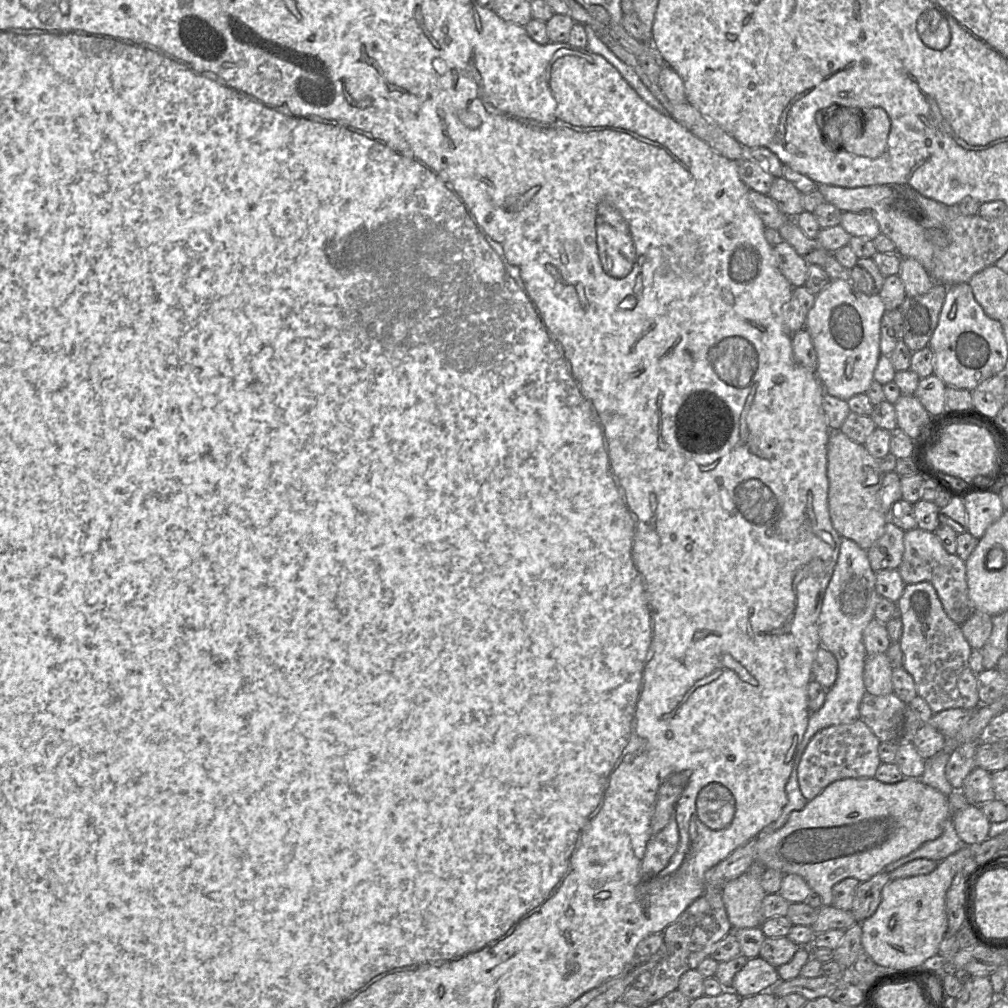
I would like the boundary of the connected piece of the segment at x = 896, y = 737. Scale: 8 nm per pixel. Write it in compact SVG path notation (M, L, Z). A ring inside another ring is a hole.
M866 692L860 703L859 719L880 742L898 742L902 736L906 706L893 692L887 695Z

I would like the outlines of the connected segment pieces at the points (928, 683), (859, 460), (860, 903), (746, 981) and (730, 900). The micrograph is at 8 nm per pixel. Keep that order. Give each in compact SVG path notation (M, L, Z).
M929 582L907 584L896 604L903 625L899 641L904 656L903 668L913 677L918 695L925 699L934 714L951 708L977 709L981 704L977 674L969 665L972 648L962 633L961 625L946 614L934 586Z
M831 430L827 445L828 507L834 529L841 537L857 543L864 550L869 549L885 531L888 521L879 502L879 490L884 472L866 449L840 430Z
M881 872L859 884L851 907L856 923L862 923L875 913L881 901L882 889L889 881L890 873Z
M758 956L747 960L734 977L731 990L744 998L770 991L779 981L777 968Z
M759 862L722 889L722 899L733 930L761 927L766 893L761 876L766 868Z

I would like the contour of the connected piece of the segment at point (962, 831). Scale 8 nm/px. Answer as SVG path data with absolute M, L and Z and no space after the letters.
M979 805L960 807L952 815L952 822L965 846L978 846L988 838L991 822Z

